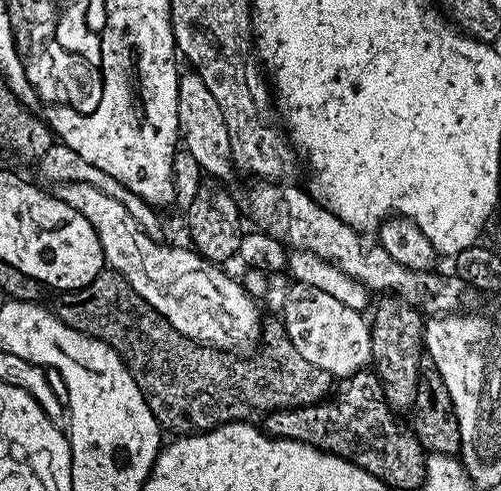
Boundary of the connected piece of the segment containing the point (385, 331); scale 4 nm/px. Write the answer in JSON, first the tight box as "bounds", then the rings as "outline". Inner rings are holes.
{"bounds":[370,295,425,413],"outline":[[[382,295],[374,305],[370,319],[372,356],[374,373],[384,388],[385,401],[394,413],[408,413],[417,395],[420,378],[421,359],[424,351],[425,318],[420,310],[406,304],[401,297]]]}

